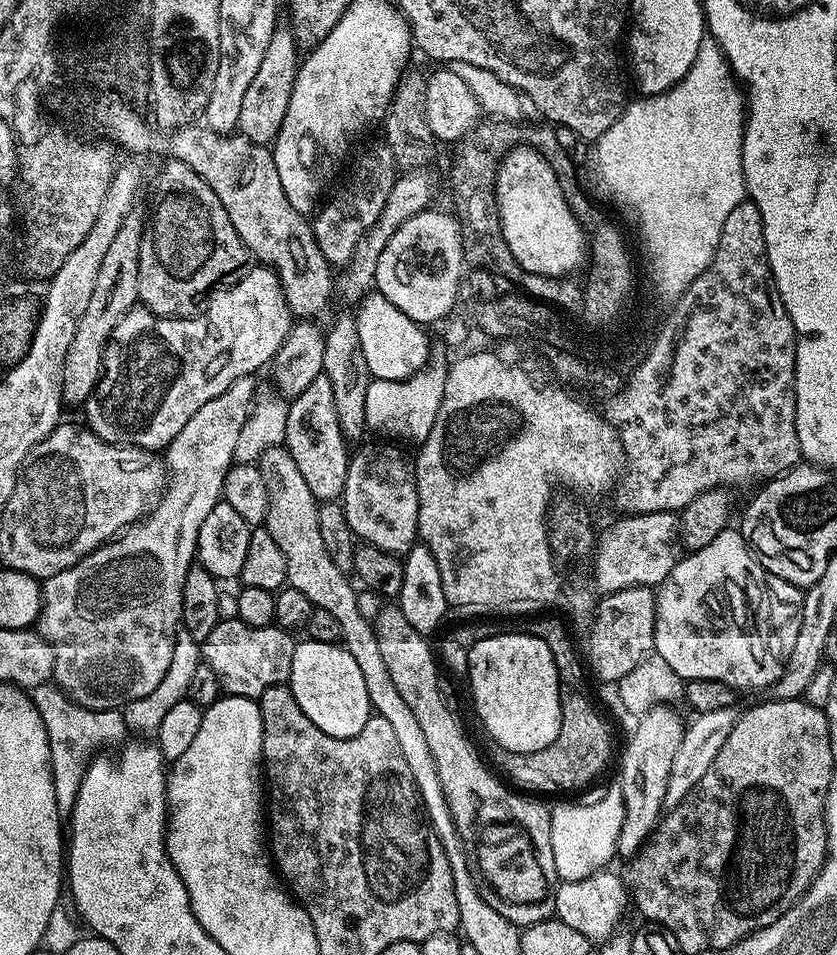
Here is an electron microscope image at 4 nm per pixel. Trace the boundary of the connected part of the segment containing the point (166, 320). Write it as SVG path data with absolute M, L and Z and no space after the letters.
M253 266L239 282L230 286L225 292L213 296L212 303L194 316L155 316L149 308L143 306L130 308L110 334L108 345L104 347L104 368L100 371L100 380L82 405L84 416L88 419L85 420L86 426L107 444L129 444L135 448L144 448L148 452L167 449L168 443L175 438L178 430L182 430L182 426L186 426L186 422L190 422L190 418L194 418L194 414L198 414L198 410L202 410L202 406L206 406L210 398L218 398L218 394L225 392L238 378L259 373L258 370L263 364L271 365L276 352L284 345L284 340L293 327L294 317L288 309L279 278L275 271L267 266Z

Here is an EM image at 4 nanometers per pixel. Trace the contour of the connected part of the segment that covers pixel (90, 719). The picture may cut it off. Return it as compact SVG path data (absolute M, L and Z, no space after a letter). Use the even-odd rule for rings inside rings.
M51 683L43 684L30 692L35 709L46 727L47 741L50 742L51 772L54 778L55 801L62 816L71 815L77 800L78 786L91 758L108 746L119 745L128 732L123 711L108 709L90 711L74 703L60 688Z

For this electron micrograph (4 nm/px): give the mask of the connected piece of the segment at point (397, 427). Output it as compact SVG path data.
M430 366L404 380L371 379L364 405L367 427L372 432L374 430L384 435L381 437L388 440L423 443L433 429L434 419L437 418L438 410L441 408L445 378L445 373L438 374Z

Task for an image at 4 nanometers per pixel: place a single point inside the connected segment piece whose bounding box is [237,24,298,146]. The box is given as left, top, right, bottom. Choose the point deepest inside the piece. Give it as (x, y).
(266, 100)

